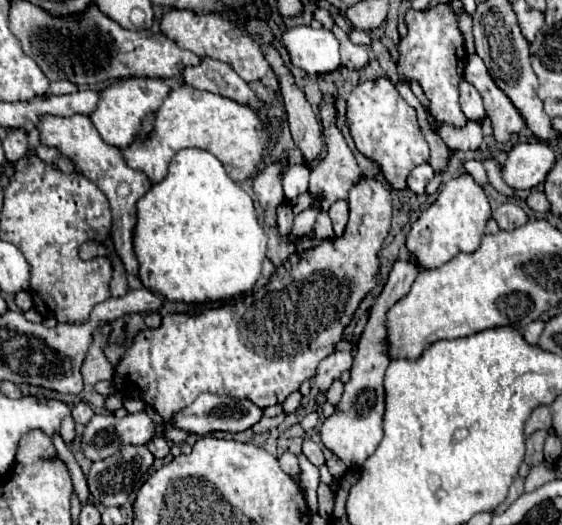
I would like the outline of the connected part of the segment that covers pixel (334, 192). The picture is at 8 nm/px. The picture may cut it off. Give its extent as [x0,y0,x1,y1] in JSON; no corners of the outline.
[310,94,362,210]

